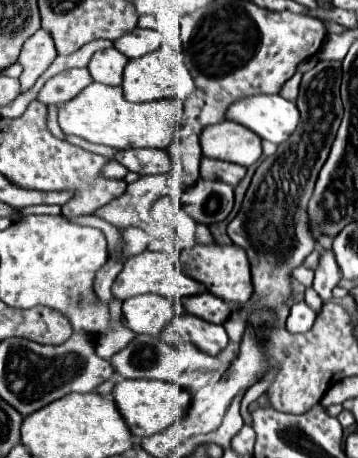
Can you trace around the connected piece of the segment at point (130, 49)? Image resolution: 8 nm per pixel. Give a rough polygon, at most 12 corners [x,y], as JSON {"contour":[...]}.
{"contour":[[144,28],[114,40],[126,58],[154,52],[162,34]]}

